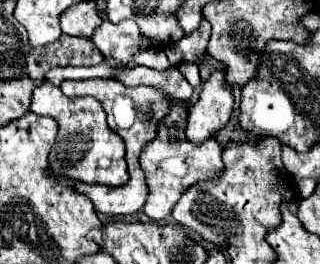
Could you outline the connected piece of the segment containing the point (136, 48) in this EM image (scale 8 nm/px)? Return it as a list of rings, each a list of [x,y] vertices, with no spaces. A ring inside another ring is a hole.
[[[104,20],[94,34],[90,36],[92,44],[106,56],[114,58],[120,64],[128,64],[140,50],[146,50],[152,46],[152,40],[146,38],[136,22],[132,20],[122,20],[118,24],[112,24]]]

